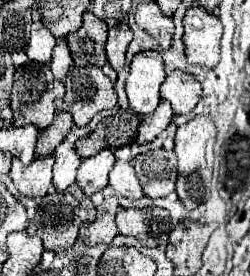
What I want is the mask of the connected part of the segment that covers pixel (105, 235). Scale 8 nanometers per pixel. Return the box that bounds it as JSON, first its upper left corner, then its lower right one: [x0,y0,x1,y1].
[81,197,119,247]

